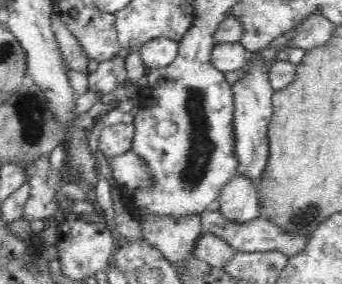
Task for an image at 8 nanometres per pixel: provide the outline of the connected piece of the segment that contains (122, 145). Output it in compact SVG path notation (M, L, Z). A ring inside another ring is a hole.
M121 122L106 124L101 130L98 140L98 151L103 154L103 159L111 161L113 156L131 150L134 138L134 122Z

